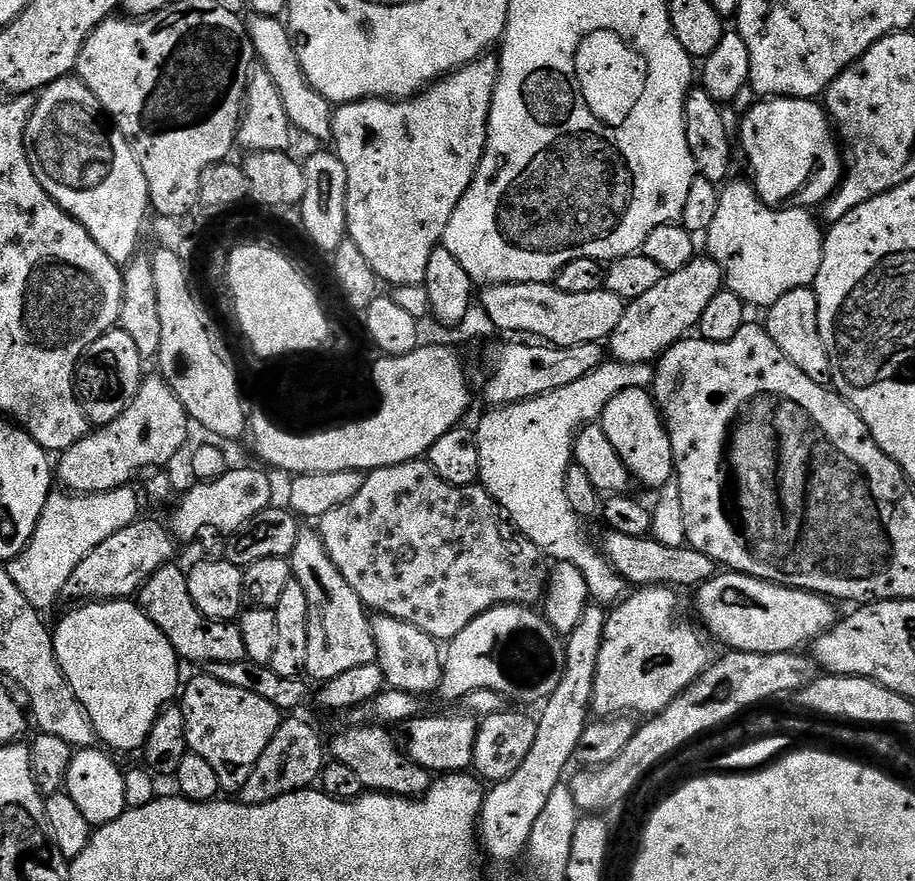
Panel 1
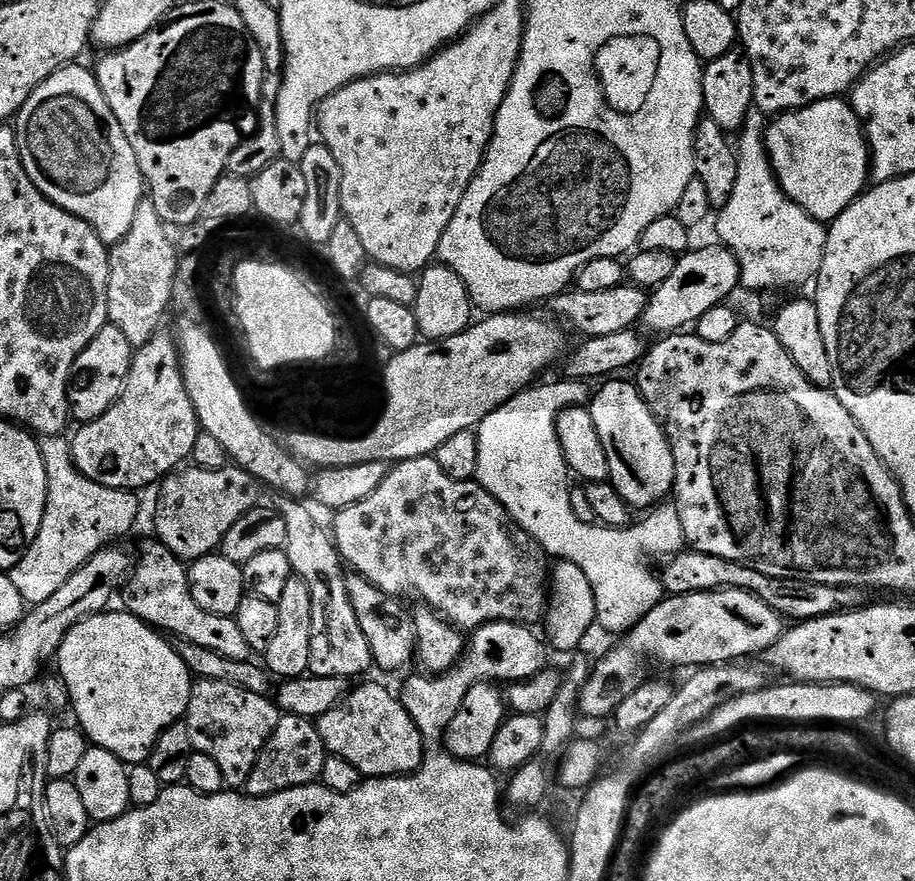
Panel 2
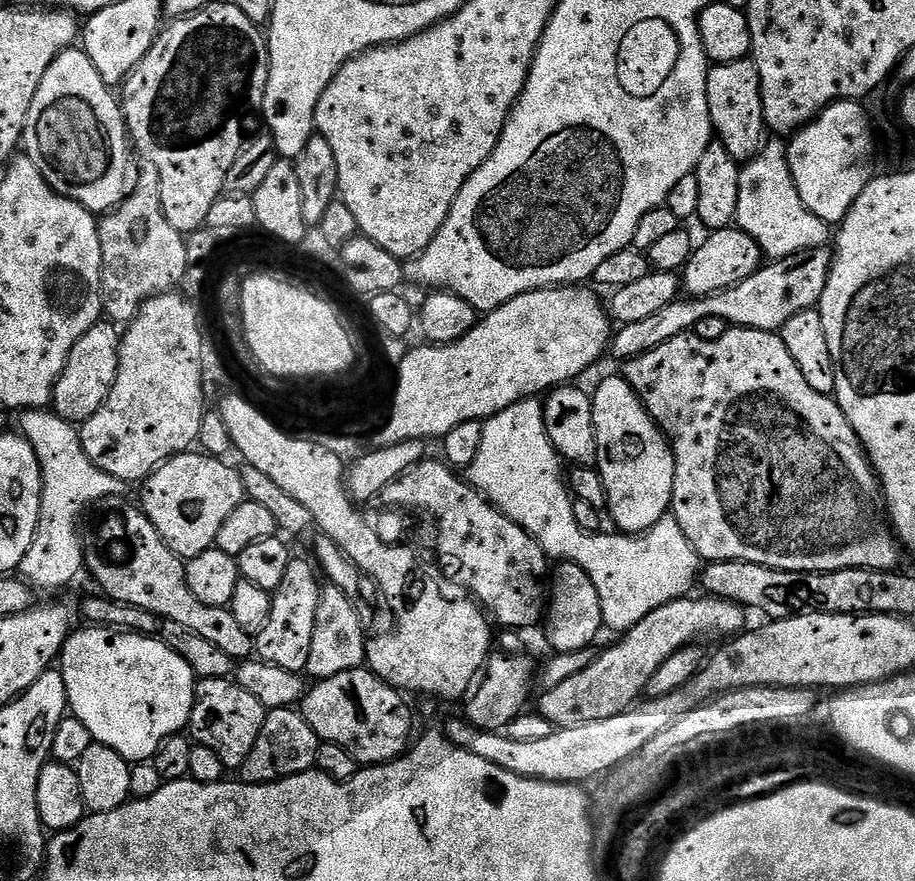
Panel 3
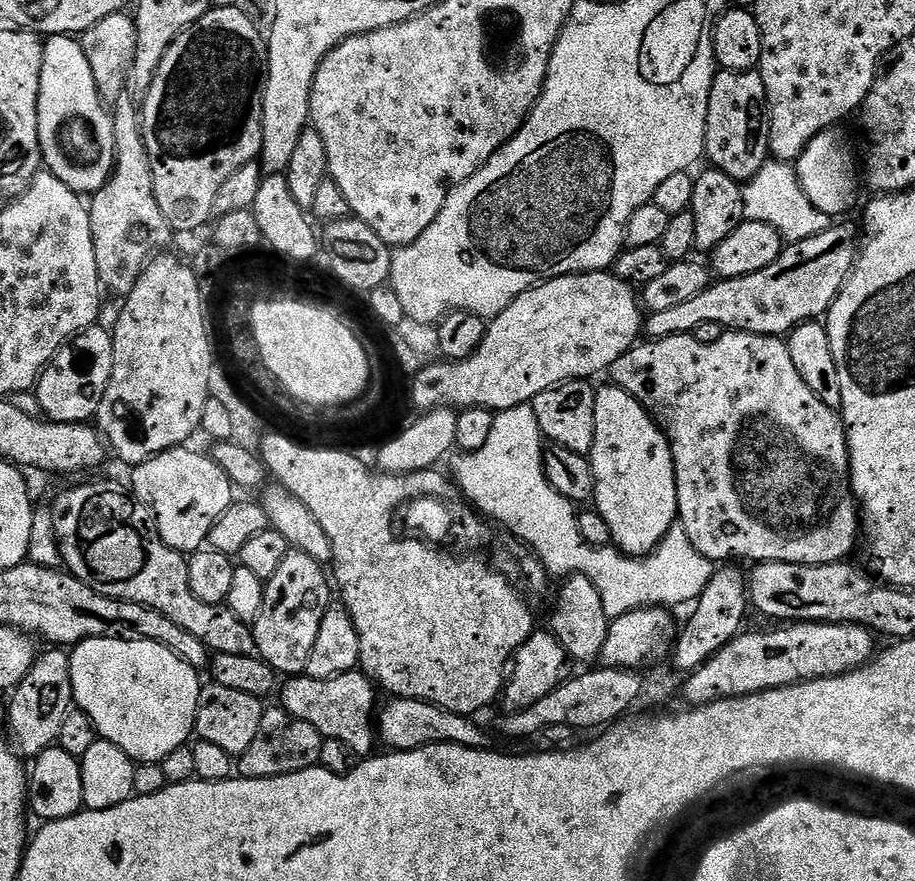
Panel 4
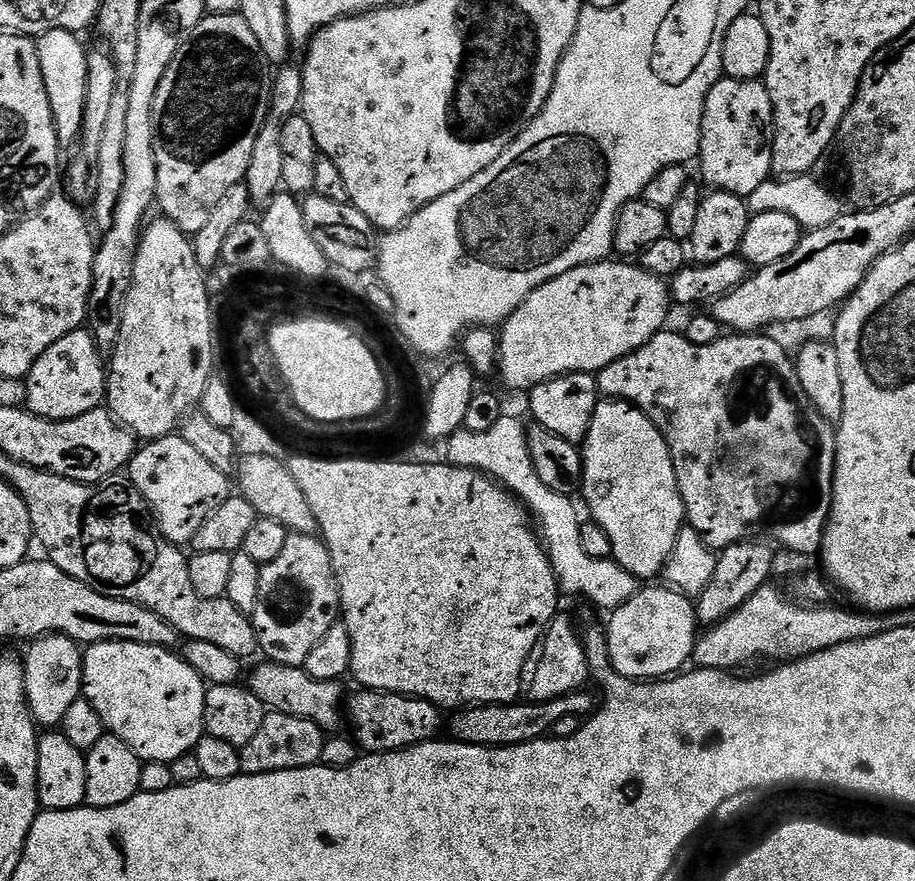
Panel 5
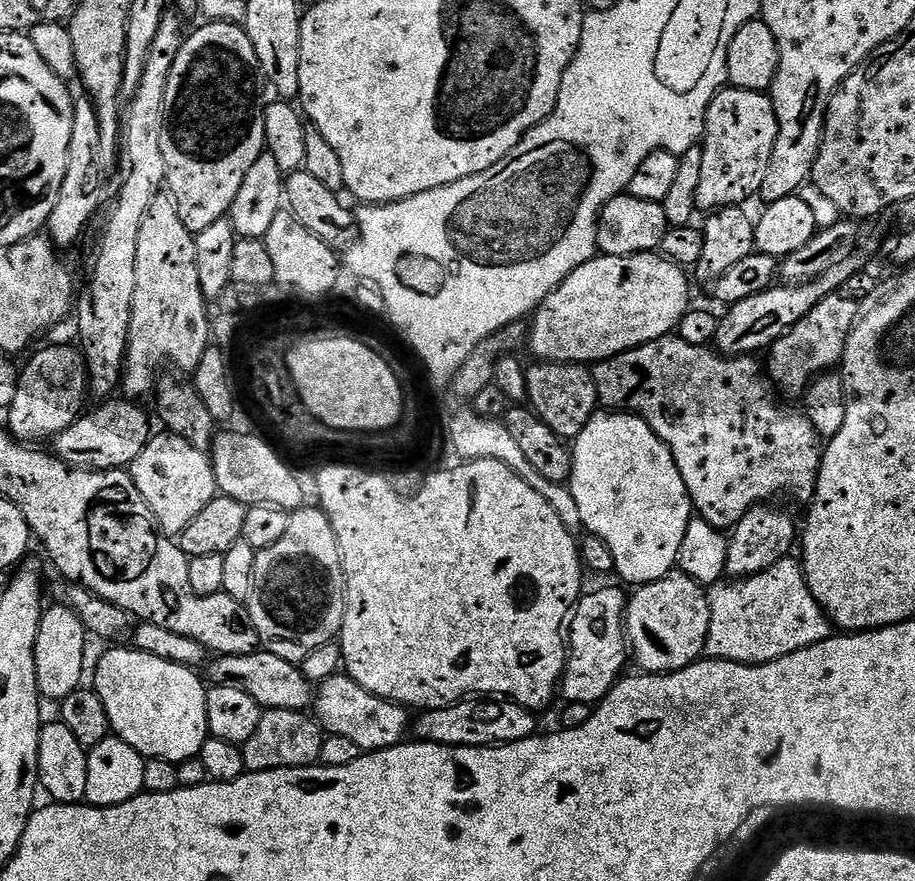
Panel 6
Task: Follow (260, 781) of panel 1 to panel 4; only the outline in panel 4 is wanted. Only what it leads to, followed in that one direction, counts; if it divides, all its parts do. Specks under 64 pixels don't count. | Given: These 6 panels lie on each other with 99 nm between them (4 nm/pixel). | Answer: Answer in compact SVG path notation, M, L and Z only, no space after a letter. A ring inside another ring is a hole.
M279 706L265 707L262 714L262 726L258 726L258 734L254 742L238 758L238 772L245 780L258 778L278 778L286 774L298 774L298 770L315 768L322 758L324 736L310 722L302 722L302 718L294 718L294 714Z

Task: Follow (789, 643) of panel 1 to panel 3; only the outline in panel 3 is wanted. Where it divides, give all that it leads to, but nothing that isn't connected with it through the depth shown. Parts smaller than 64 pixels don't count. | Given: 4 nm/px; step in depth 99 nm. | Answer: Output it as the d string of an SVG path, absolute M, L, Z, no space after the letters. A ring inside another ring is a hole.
M685 598L682 600L672 600L666 606L658 606L658 610L654 610L654 614L646 614L646 618L642 618L642 622L638 622L638 626L634 626L629 632L623 633L621 644L616 644L613 648L608 648L605 652L601 651L597 655L596 660L586 670L579 671L574 677L569 678L566 682L562 682L560 686L548 691L541 691L540 708L538 708L539 715L548 719L556 728L569 728L570 726L582 726L586 722L598 722L598 718L614 718L614 714L622 714L628 708L633 707L645 695L650 678L654 678L654 670L658 670L658 666L662 666L662 662L666 662L666 658L670 658L670 654L678 654L678 650L689 647L693 642L704 642L707 636L724 636L720 638L731 638L743 631L745 631L746 624L744 624L744 616L746 616L745 609L741 608L739 604L732 600L718 600L715 598L703 598L704 600L692 600L693 598Z

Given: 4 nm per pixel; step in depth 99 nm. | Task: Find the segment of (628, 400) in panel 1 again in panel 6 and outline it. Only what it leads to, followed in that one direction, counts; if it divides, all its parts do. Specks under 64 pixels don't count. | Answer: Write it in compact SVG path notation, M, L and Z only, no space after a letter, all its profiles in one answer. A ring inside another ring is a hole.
M597 410L570 451L570 487L574 502L578 502L581 525L610 546L615 575L631 586L668 576L677 567L686 526L694 518L692 500L682 474L678 474L674 454L641 416L611 410Z

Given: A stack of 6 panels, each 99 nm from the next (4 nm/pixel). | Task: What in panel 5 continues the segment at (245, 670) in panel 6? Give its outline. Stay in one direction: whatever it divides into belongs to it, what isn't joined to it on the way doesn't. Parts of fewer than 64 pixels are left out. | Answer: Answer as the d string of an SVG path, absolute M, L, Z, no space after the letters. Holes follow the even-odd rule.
M263 662L252 673L247 673L246 686L264 704L265 709L282 714L290 714L294 718L306 718L314 722L325 733L332 734L342 724L342 709L346 704L344 684L338 680L322 682L318 678L310 678L302 666L294 664L274 664Z

